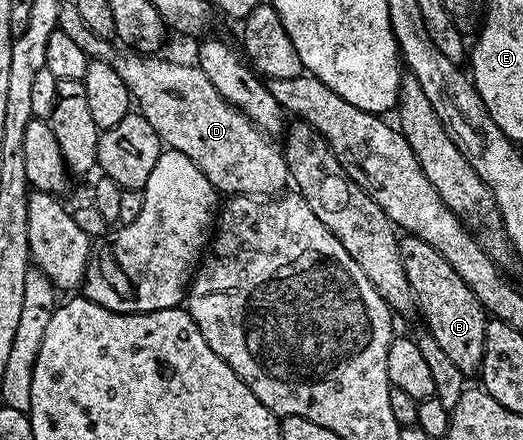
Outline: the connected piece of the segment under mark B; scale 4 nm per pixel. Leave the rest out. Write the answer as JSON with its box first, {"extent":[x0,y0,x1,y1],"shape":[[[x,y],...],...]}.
{"extent":[399,235,489,375],"shape":[[[411,235],[399,242],[400,258],[404,260],[404,274],[412,288],[415,308],[424,316],[426,332],[434,336],[444,354],[458,370],[465,375],[476,375],[480,372],[482,351],[486,343],[486,327],[489,318],[484,312],[482,303],[462,283],[462,275],[450,267],[450,263],[430,243]]]}

